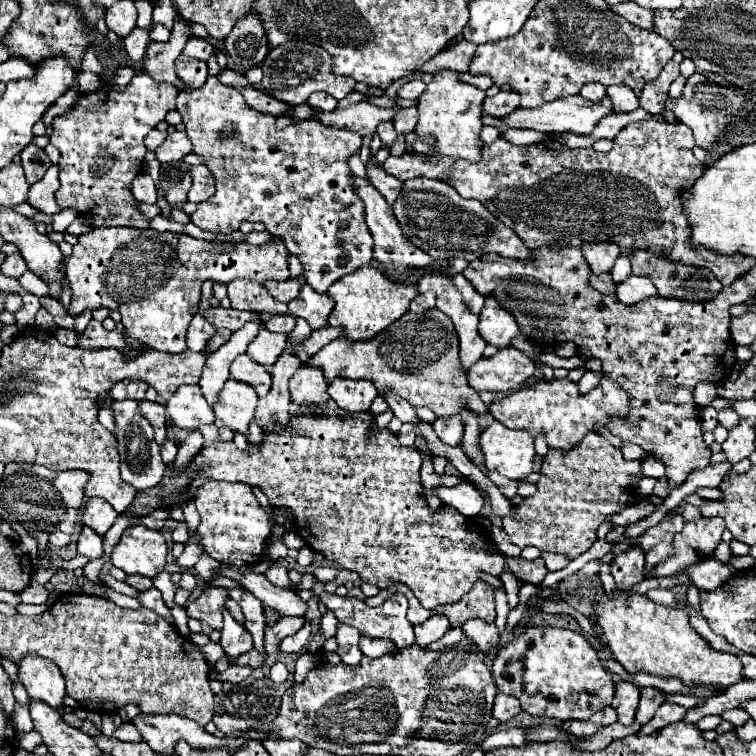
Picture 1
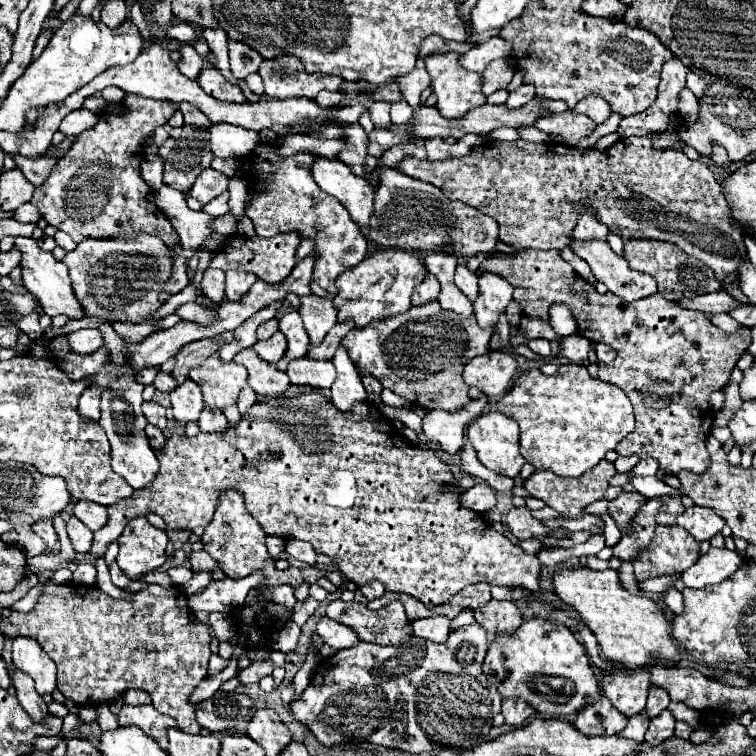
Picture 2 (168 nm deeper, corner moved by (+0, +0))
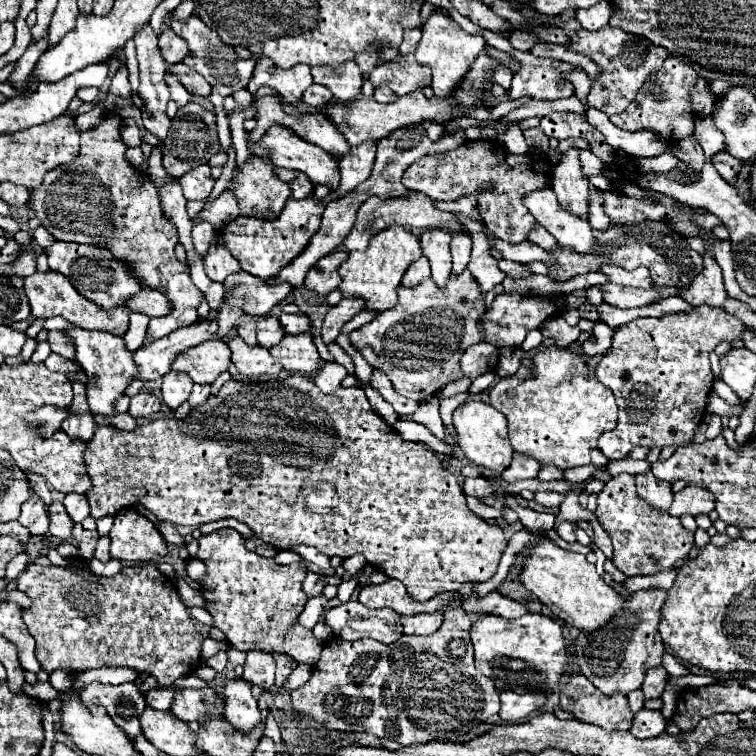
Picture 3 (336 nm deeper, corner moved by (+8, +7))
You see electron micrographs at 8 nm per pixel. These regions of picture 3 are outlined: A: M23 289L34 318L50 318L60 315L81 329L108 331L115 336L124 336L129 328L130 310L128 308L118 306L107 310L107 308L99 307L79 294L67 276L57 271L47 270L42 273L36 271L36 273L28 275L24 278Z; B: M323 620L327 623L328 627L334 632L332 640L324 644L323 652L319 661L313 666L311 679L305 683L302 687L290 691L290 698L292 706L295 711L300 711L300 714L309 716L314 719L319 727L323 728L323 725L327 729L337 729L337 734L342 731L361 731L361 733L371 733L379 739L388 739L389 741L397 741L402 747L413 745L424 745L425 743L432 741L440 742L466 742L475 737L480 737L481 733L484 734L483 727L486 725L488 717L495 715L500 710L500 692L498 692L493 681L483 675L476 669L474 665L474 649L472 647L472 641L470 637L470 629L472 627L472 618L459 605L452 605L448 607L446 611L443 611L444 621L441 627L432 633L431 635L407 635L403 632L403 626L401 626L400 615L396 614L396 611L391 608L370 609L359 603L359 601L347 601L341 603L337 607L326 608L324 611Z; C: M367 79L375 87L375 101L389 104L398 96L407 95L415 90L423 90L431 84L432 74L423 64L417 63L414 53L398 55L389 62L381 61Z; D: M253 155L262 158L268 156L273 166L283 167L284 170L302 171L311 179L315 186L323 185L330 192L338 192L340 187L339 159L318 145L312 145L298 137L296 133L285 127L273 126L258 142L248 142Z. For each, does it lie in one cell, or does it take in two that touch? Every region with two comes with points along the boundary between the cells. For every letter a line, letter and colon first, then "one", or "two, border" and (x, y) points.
A: one
B: two, border (404, 634), (394, 641), (387, 643), (368, 637), (359, 640), (346, 640), (334, 636)
C: two, border (375, 87), (379, 85), (387, 86), (397, 96)
D: one

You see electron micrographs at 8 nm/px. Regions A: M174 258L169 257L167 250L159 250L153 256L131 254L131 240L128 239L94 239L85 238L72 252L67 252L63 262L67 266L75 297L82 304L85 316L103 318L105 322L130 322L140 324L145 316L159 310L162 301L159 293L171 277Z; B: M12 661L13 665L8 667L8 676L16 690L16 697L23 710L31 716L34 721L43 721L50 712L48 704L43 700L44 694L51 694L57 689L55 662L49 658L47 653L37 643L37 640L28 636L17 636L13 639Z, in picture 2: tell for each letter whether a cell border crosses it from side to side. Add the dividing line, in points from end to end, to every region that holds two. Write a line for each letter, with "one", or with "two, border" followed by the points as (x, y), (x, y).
A: one
B: two, border (13, 665), (16, 665), (31, 678), (36, 691), (42, 697)

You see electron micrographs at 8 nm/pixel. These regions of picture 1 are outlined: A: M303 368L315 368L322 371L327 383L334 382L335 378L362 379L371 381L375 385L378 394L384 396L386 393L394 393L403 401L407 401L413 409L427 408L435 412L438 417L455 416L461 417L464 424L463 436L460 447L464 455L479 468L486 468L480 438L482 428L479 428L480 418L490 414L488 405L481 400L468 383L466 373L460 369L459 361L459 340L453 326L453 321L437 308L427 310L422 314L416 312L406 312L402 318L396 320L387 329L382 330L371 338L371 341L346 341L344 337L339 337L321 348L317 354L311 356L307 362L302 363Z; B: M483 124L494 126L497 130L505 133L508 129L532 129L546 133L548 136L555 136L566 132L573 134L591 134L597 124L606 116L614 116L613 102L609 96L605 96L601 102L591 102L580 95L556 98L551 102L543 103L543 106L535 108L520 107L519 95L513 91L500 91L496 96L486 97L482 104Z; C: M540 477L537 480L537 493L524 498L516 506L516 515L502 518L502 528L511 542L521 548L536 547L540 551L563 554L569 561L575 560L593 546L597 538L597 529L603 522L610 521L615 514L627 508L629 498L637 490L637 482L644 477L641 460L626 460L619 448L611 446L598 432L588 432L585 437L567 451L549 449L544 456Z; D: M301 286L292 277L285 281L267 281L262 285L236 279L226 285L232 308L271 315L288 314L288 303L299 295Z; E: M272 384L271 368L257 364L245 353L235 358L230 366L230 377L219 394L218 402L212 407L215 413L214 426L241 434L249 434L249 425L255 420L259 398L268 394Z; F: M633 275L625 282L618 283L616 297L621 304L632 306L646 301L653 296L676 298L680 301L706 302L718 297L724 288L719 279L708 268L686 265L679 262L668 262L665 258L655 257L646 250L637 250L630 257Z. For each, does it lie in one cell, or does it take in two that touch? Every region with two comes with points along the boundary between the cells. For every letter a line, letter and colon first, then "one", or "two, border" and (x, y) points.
A: two, border (458, 414), (459, 409), (465, 404), (470, 406), (480, 417)
B: two, border (519, 107), (504, 117), (493, 117), (486, 113), (484, 114)
C: one
D: two, border (261, 285), (273, 297), (287, 303)
E: two, border (230, 377), (232, 376), (240, 381), (244, 381), (260, 396)
F: two, border (633, 275), (648, 277), (658, 295)

